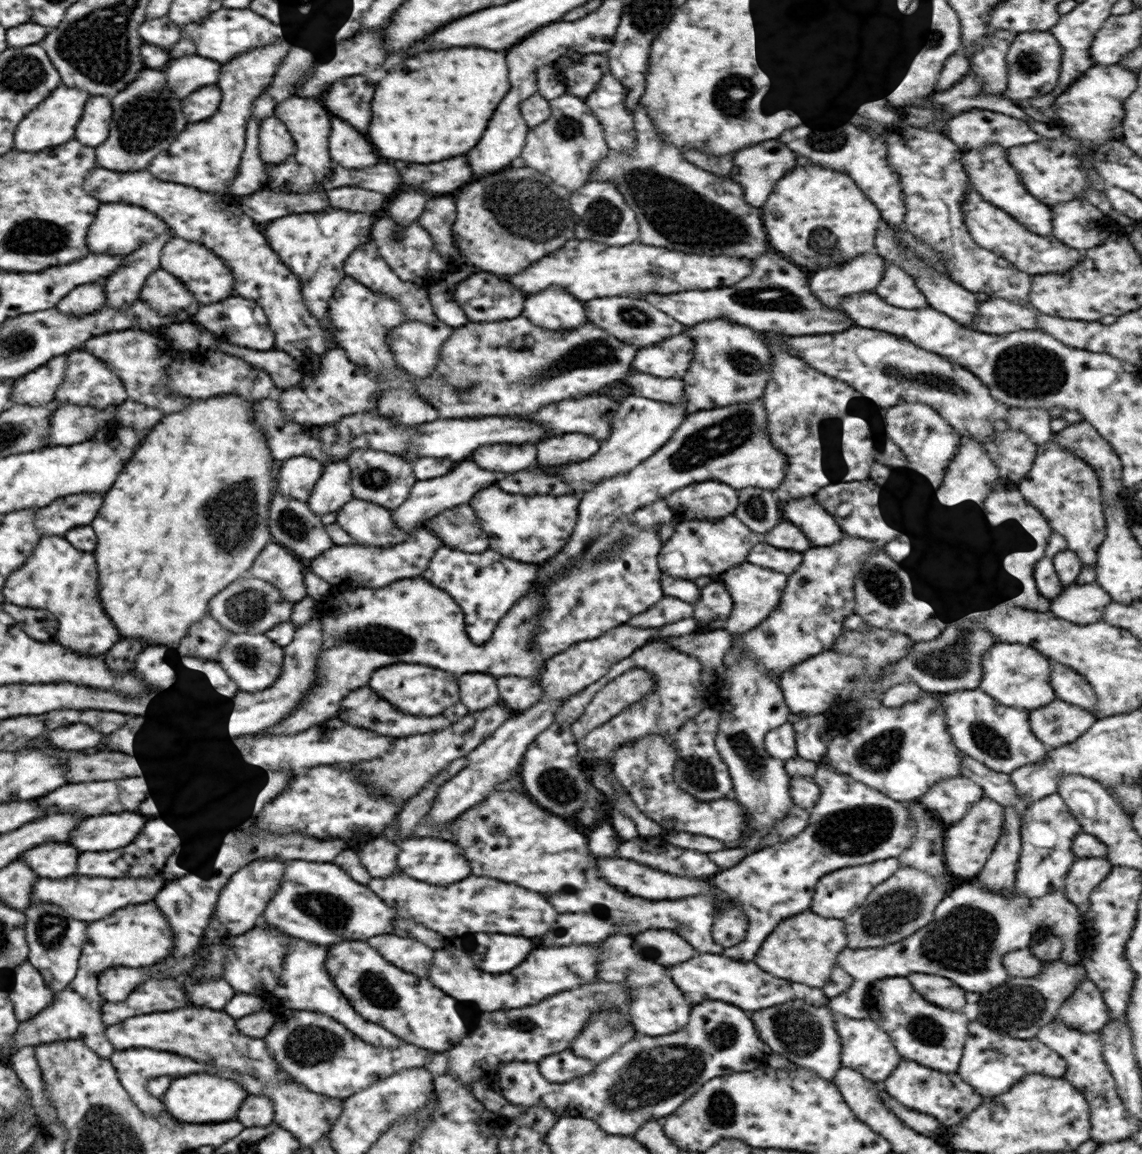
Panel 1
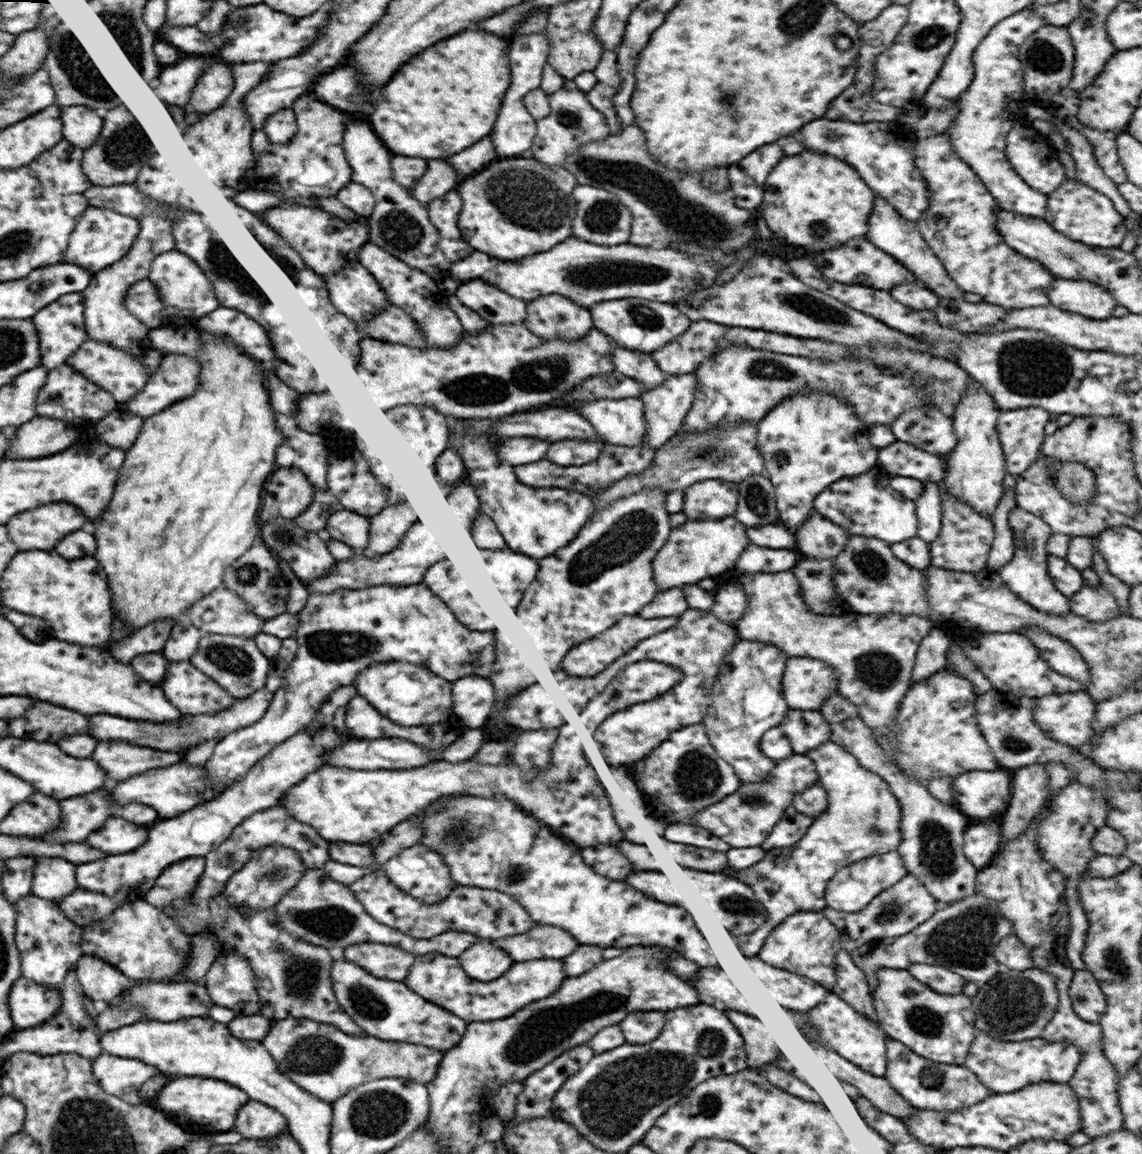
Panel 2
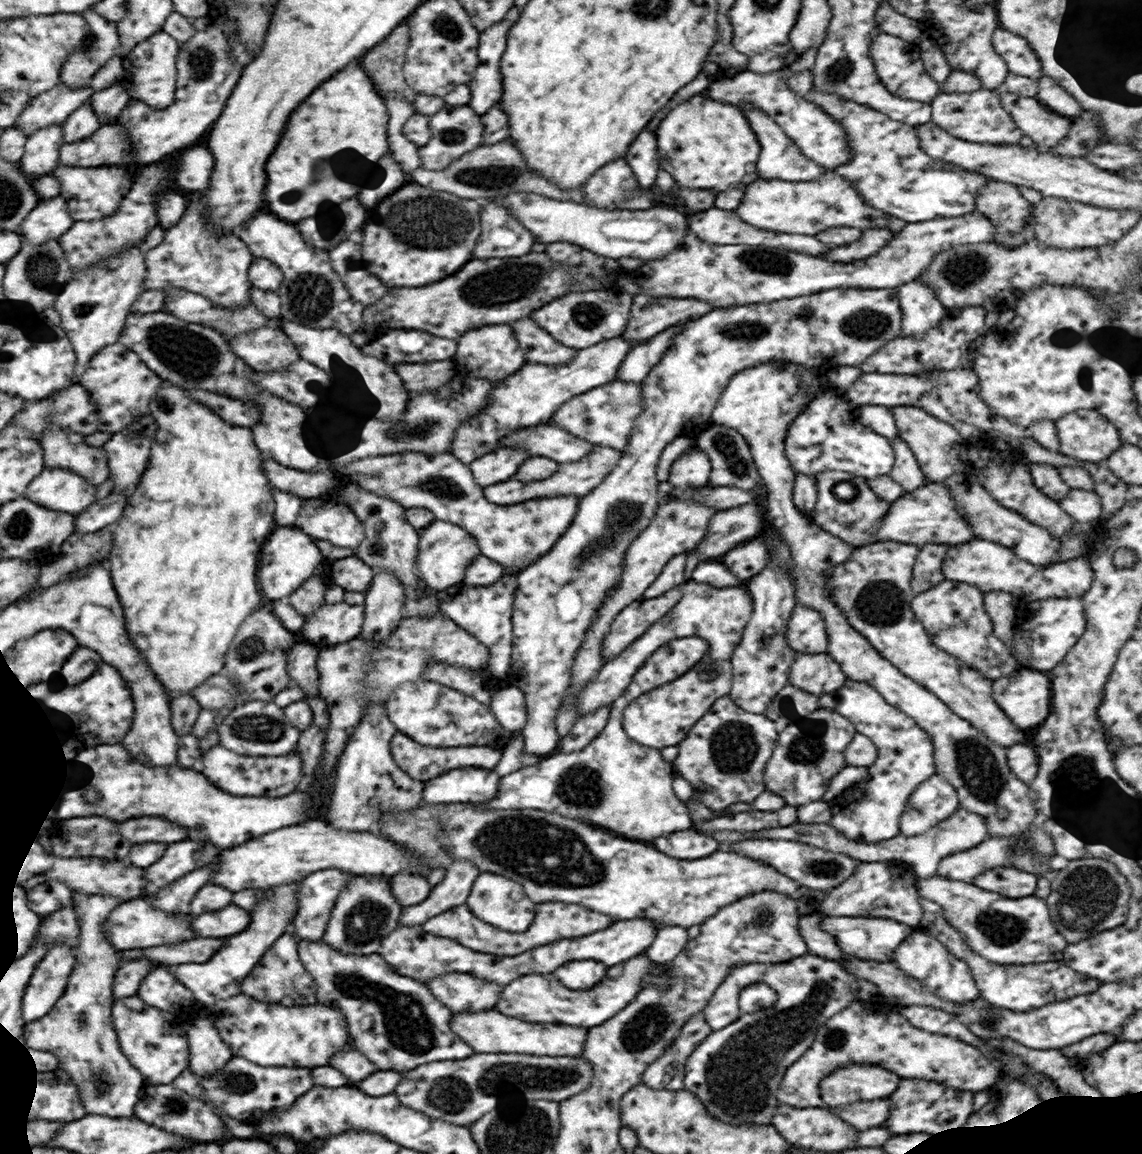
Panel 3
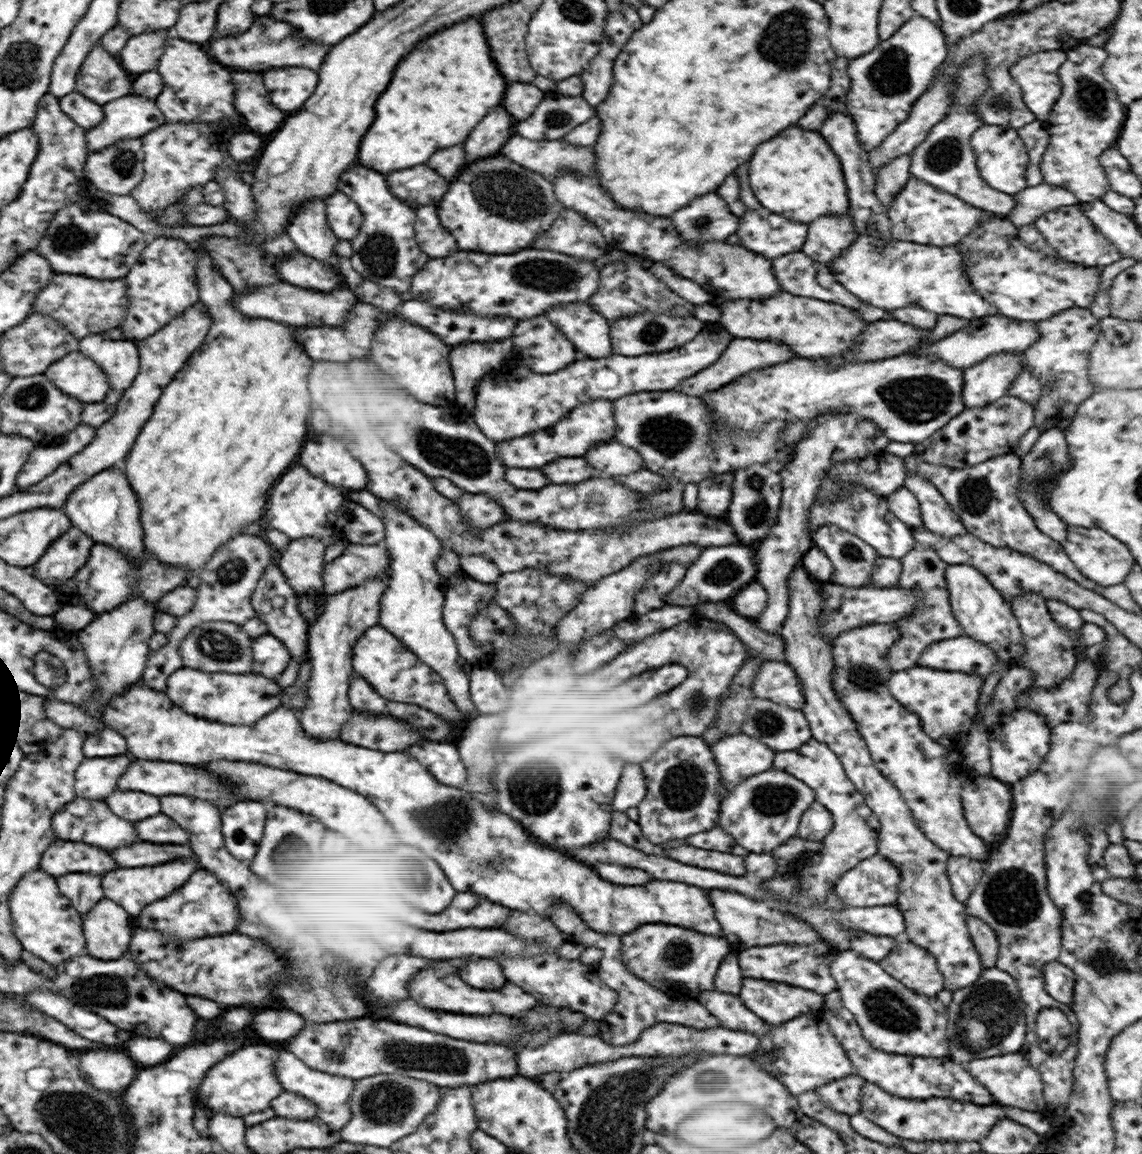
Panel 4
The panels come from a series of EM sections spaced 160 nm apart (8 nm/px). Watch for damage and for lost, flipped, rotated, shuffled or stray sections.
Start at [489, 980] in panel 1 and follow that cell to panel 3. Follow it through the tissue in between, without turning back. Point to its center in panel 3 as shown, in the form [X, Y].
[539, 999]

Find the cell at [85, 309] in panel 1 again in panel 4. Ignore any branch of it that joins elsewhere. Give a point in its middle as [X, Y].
[28, 350]

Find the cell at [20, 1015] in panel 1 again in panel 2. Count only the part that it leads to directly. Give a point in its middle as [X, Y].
[32, 1005]

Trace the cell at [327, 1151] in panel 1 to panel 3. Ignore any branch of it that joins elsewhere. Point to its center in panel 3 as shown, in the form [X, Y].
[322, 1112]

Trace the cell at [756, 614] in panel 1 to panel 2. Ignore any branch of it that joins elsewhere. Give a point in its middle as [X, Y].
[874, 654]

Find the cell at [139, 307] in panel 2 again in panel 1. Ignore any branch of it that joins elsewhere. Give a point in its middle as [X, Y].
[167, 295]

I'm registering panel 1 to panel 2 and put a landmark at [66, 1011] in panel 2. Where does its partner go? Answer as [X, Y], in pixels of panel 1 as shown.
[78, 1003]

